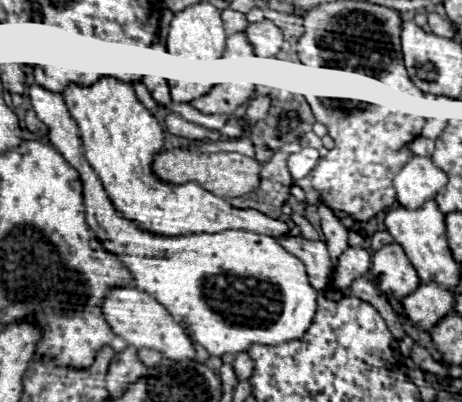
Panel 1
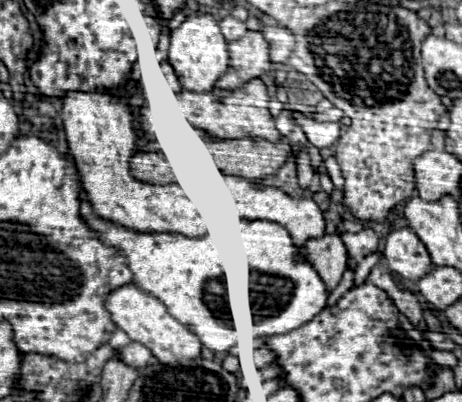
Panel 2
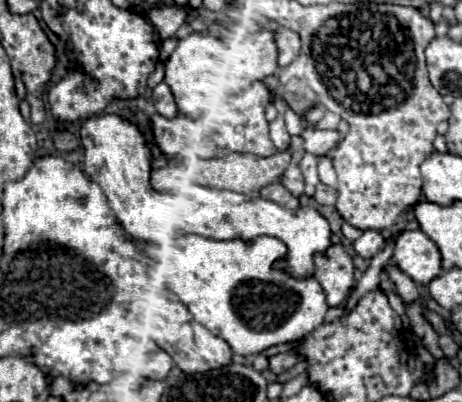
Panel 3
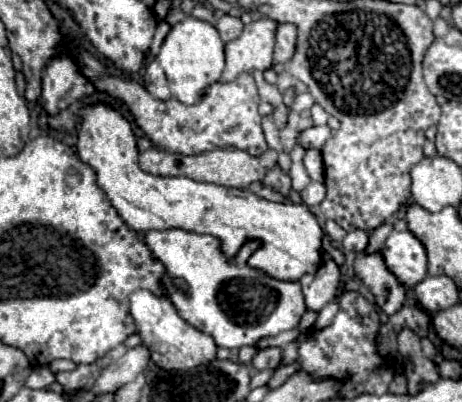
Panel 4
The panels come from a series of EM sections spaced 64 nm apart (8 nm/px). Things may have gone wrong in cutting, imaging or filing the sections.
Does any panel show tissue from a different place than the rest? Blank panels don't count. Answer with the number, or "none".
none

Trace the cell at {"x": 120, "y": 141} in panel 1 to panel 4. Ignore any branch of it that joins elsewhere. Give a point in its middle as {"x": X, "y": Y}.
{"x": 292, "y": 242}

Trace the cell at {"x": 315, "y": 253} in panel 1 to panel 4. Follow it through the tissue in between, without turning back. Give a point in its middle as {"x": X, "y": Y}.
{"x": 319, "y": 288}

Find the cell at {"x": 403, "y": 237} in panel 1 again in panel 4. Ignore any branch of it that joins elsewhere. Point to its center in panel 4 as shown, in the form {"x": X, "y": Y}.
{"x": 450, "y": 247}

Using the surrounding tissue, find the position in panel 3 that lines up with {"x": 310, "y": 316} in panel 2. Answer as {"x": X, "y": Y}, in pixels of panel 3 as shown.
{"x": 318, "y": 322}

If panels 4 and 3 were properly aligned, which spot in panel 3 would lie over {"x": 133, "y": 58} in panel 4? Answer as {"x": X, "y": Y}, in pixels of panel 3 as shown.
{"x": 138, "y": 77}

